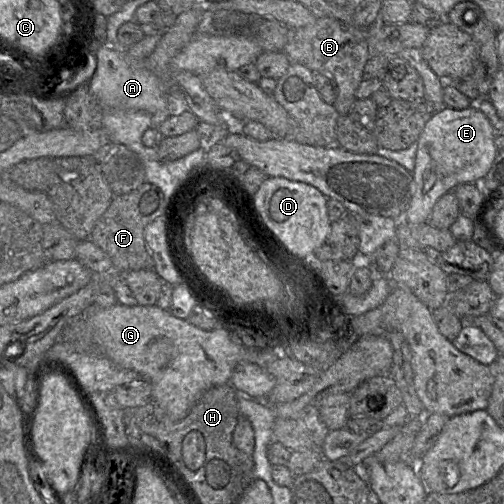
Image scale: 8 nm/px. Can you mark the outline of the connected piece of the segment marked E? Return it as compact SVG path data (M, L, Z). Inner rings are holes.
M474 105L463 110L455 110L449 107L438 109L426 123L417 141L415 167L412 172L414 192L402 220L410 224L428 222L432 208L441 196L448 192L453 192L460 184L480 183L498 153L494 142L495 136L496 130L489 119Z

